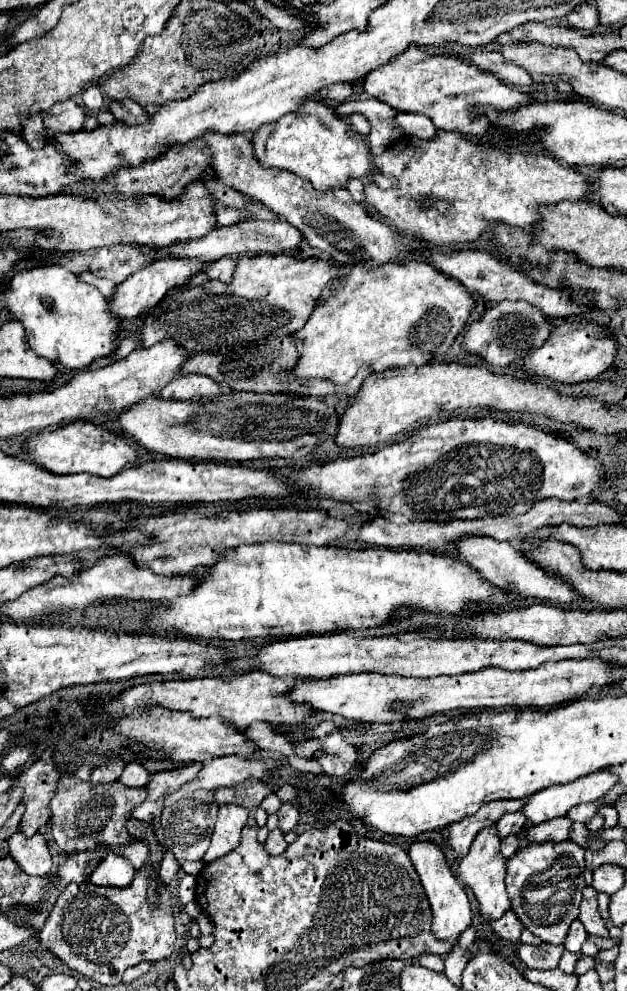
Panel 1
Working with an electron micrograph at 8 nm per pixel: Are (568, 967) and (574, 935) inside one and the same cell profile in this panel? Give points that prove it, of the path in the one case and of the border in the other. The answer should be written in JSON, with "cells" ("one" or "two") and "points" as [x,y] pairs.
{"cells":"two","points":[[566,949],[568,951],[572,951],[572,953],[577,953],[578,951],[580,951]]}

